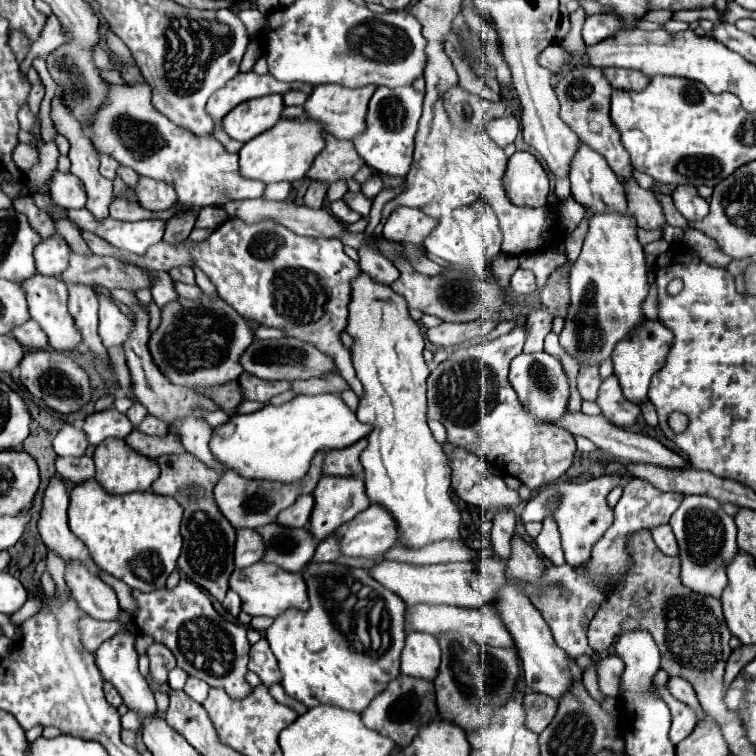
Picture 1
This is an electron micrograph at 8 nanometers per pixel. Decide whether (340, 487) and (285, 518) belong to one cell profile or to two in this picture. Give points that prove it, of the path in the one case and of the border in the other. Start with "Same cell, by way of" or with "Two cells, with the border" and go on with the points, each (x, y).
Two cells, with the border (307, 527), (308, 522), (310, 521), (310, 514), (312, 513), (312, 508), (314, 507), (314, 499), (311, 494)

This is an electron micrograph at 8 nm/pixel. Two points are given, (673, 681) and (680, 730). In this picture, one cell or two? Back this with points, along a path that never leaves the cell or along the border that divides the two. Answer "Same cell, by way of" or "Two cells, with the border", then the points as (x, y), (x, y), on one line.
Two cells, with the border (666, 687), (674, 698), (695, 709), (697, 719)

